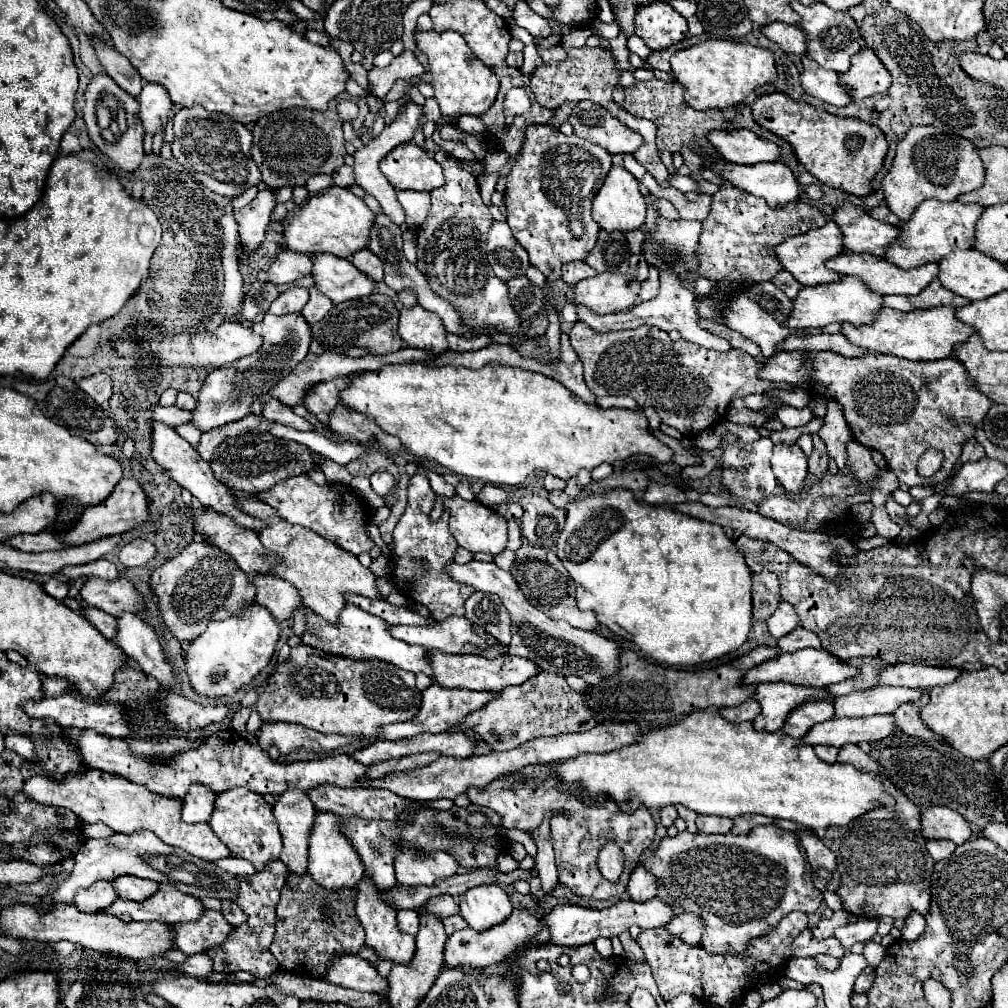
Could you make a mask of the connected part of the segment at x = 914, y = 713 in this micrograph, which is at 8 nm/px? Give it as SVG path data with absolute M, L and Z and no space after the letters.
M923 695L919 701L913 701L913 703L903 703L893 715L897 719L897 727L907 733L907 735L913 735L913 737L921 737L921 739L929 739L929 741L941 741L945 743L941 737L937 737L937 733L933 733L919 717L919 711L923 705L927 705L927 695Z

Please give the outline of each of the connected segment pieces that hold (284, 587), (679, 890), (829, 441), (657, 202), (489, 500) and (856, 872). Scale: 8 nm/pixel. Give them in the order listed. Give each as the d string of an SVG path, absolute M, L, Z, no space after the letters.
M253 575L251 583L257 587L255 601L259 605L265 605L277 621L293 619L293 613L299 607L305 607L297 589L293 589L293 585L285 579L279 579L275 575Z
M759 825L745 835L693 835L685 831L677 837L665 837L657 851L645 861L645 869L665 885L683 911L703 917L705 933L701 947L709 953L743 953L751 939L767 935L787 913L803 911L809 915L823 903L823 895L811 883L811 869L797 835L777 825Z
M835 399L827 401L827 415L823 417L823 427L819 429L819 437L823 439L829 457L837 463L839 471L845 473L847 477L853 477L853 471L847 465L845 457L845 447L851 441L851 429L847 427L841 405Z
M647 195L647 197L645 197L645 203L647 203L647 205L653 203L653 205L657 207L657 213L659 213L661 217L665 217L665 219L679 219L677 209L675 209L673 203L667 201L667 199L657 199L657 197L653 197L653 195Z
M487 483L485 487L483 487L483 491L481 491L481 495L477 497L483 505L497 505L497 503L503 503L505 499L507 499L507 493L499 487L499 485L493 485Z
M889 781L883 783L897 799L895 807L873 809L845 829L829 827L823 837L823 843L837 855L841 873L841 889L837 893L843 897L845 909L853 915L905 919L917 911L925 917L931 903L929 879L935 861L929 857L925 839L921 837L921 811Z

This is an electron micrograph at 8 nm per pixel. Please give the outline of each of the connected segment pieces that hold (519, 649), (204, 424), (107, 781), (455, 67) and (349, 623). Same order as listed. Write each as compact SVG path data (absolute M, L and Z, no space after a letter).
M469 561L467 565L449 563L445 571L457 583L469 585L477 591L497 595L501 603L509 609L509 615L511 615L511 645L507 651L509 655L527 657L535 661L537 665L541 665L543 671L561 673L561 675L577 675L585 679L589 685L599 685L605 677L617 675L621 647L613 639L605 639L603 635L595 631L583 631L583 629L571 627L565 621L549 619L543 611L535 609L525 599L525 595L521 593L521 589L517 587L509 571L499 569L495 563L481 563L481 561Z
M267 313L265 319L261 323L255 323L251 329L263 337L263 347L253 357L243 357L235 363L215 369L201 387L197 409L193 411L193 423L201 431L209 431L213 427L221 427L249 415L251 403L255 399L261 399L263 391L273 389L277 381L281 381L281 377L287 377L291 367L303 361L303 357L309 353L311 327L299 313L283 317Z
M87 769L85 773L69 775L63 781L53 781L53 779L47 779L41 775L33 775L31 779L25 781L25 793L31 799L35 799L37 803L69 809L85 823L105 823L117 833L129 835L139 829L149 829L161 841L181 847L187 853L191 853L199 859L205 859L205 861L217 861L223 857L231 857L231 851L213 833L209 823L183 823L181 821L181 809L183 809L181 799L151 793L147 787L131 783L125 777L101 773L97 769Z
M415 29L415 43L421 53L425 53L429 61L429 73L431 73L431 85L435 91L435 99L441 107L441 113L447 117L455 115L481 115L485 113L499 91L499 79L497 75L481 63L471 49L467 47L465 39L457 31L421 31Z
M345 605L345 609L339 615L337 625L327 623L325 619L321 619L315 613L307 613L307 631L301 639L303 639L303 645L317 647L317 649L333 653L333 655L341 655L341 657L349 657L349 659L381 659L381 661L393 663L405 671L411 671L411 673L423 671L425 675L429 675L429 661L425 661L429 651L425 647L409 645L401 639L395 639L389 633L389 625L383 619L379 619L355 605Z

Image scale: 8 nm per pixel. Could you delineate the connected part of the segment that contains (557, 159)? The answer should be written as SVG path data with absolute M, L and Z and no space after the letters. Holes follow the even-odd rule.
M535 123L527 125L523 137L525 139L523 139L521 151L513 161L513 167L507 175L507 187L503 193L505 207L507 207L507 225L511 227L519 245L529 253L531 265L537 267L547 277L547 281L553 283L553 281L561 279L561 267L565 263L585 259L597 241L599 227L591 219L591 203L611 169L611 155L605 149L601 149L577 135L567 137L551 125L535 125ZM549 161L553 167L549 171L549 189L545 191L543 163L549 163Z

